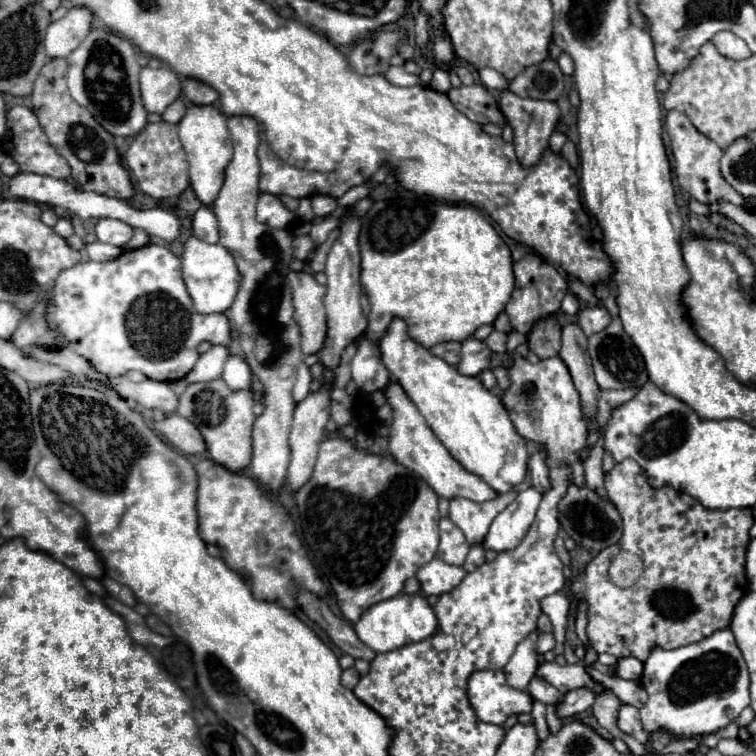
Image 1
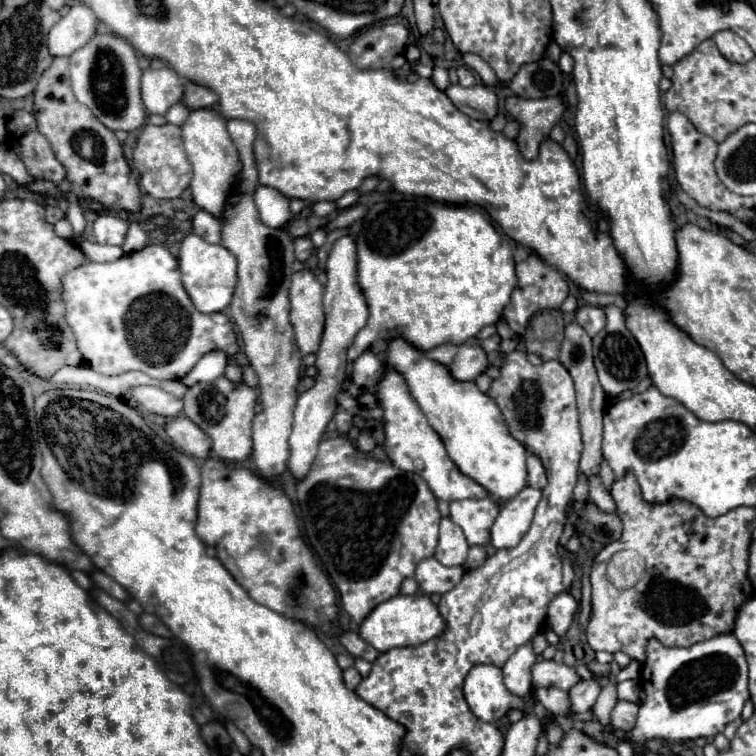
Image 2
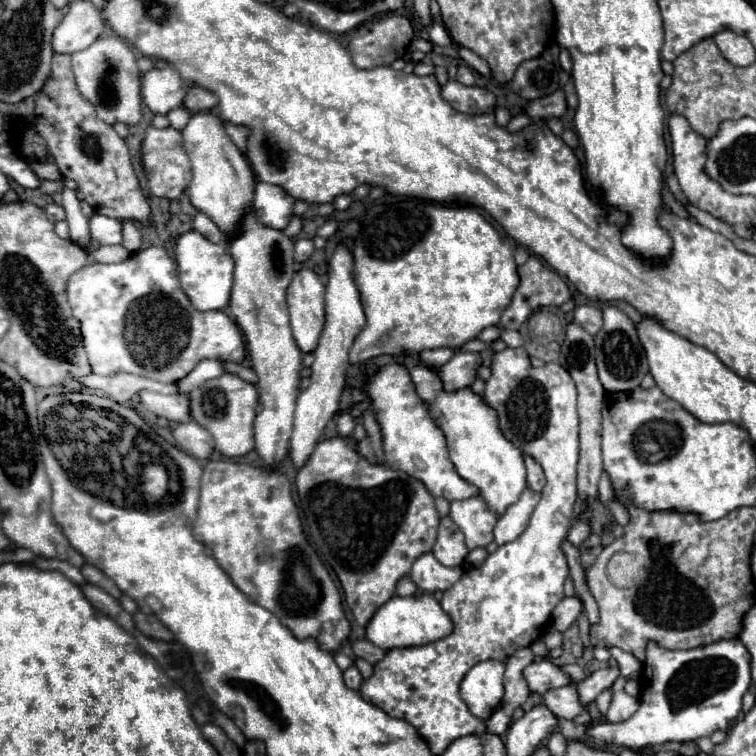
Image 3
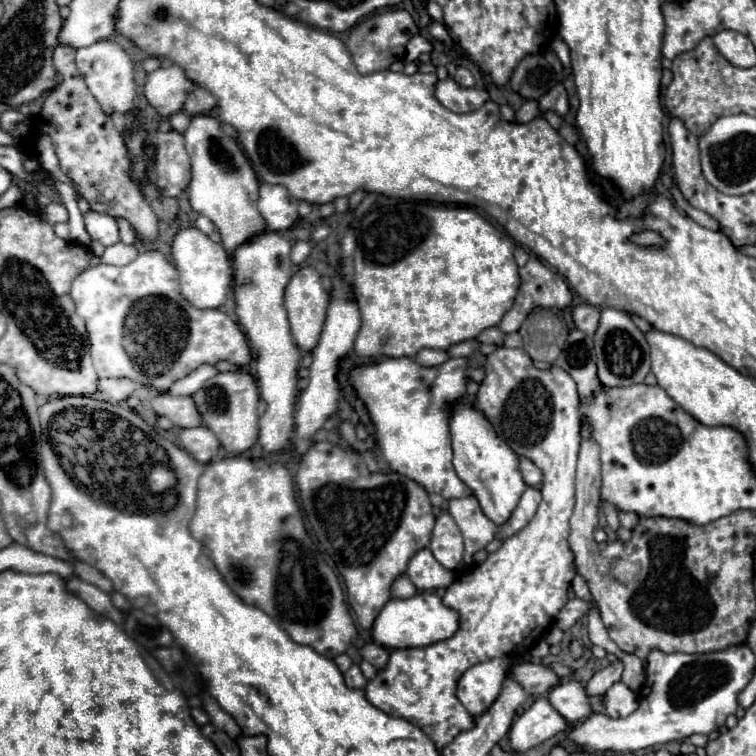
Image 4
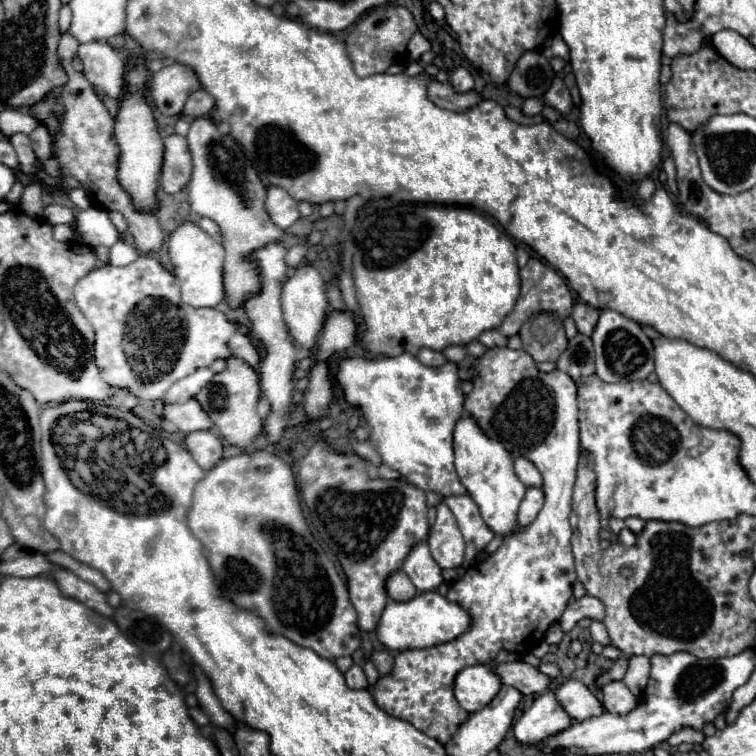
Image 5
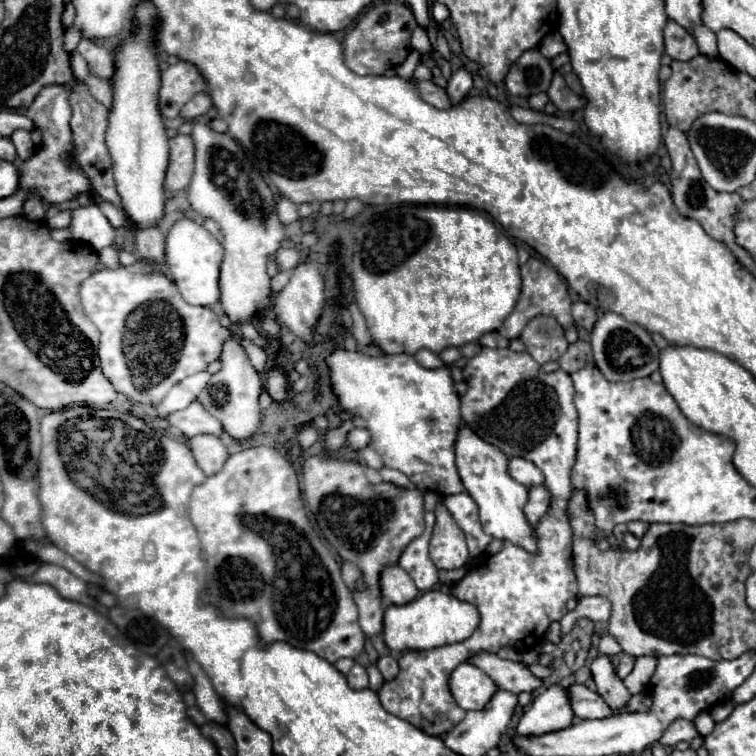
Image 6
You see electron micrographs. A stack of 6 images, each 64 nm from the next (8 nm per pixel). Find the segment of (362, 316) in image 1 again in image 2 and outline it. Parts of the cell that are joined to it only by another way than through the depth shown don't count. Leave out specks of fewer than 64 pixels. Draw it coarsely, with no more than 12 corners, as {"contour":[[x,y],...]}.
{"contour":[[352,236],[326,262],[326,328],[300,394],[288,468],[308,472],[368,320]]}

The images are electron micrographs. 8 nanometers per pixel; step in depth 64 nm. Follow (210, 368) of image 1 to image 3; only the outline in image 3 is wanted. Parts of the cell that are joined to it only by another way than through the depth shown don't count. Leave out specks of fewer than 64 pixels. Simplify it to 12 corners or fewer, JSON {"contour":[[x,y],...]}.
{"contour":[[202,360],[188,376],[176,382],[180,394],[200,388],[220,376],[218,360]]}

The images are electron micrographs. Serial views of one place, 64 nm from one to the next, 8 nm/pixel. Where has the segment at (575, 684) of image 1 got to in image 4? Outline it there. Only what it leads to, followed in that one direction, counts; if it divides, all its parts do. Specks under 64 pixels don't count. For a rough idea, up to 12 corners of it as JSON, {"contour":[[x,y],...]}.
{"contour":[[544,664],[508,668],[526,694],[544,696],[560,678]]}

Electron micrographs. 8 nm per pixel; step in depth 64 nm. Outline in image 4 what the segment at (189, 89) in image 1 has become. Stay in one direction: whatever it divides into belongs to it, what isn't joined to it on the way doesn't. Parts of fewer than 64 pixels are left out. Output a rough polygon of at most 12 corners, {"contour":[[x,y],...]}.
{"contour":[[196,88],[188,94],[184,112],[198,116],[216,106],[216,98]]}

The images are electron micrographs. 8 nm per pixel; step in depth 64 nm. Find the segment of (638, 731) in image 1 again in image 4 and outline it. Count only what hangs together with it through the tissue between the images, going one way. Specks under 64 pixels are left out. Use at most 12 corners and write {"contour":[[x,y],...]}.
{"contour":[[624,682],[606,690],[606,714],[624,718],[638,708]]}

